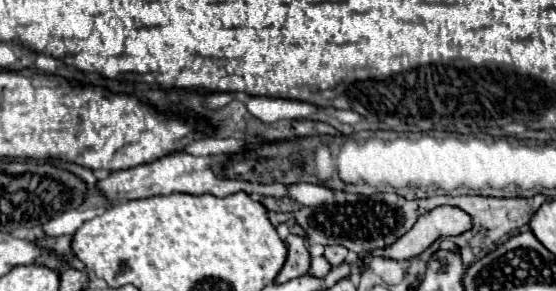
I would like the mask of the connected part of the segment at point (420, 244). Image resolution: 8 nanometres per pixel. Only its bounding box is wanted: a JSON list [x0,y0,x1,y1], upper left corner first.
[369,206,473,260]

